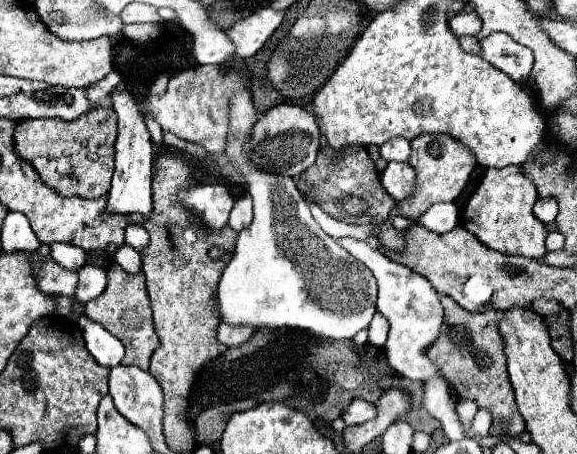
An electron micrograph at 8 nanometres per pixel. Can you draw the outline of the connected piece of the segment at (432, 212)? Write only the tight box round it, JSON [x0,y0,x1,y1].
[419,203,457,233]

